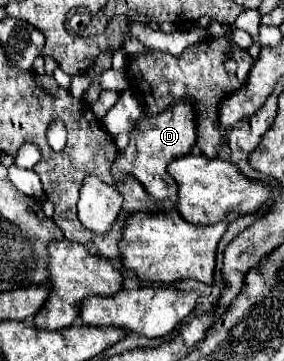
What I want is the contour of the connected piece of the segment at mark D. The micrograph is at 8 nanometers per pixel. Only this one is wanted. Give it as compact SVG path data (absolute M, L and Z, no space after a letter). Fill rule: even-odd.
M178 101L154 117L142 117L136 129L130 133L128 147L118 155L118 159L112 165L116 187L126 177L132 177L146 189L146 193L152 199L176 201L176 183L166 173L166 167L172 159L188 155L194 143L196 143L196 123L194 123L194 107L190 103ZM164 181L168 181L170 187L164 187Z

